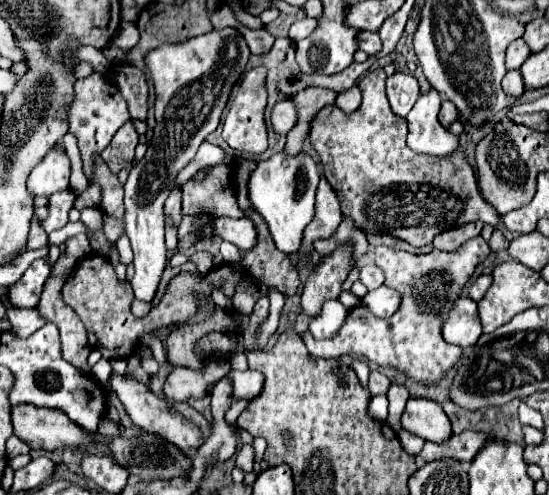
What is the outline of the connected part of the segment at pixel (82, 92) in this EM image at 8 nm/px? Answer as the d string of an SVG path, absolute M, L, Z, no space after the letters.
M92 73L86 79L78 79L74 89L76 89L76 97L74 97L74 103L68 111L68 123L70 123L70 133L78 137L78 149L80 149L80 157L82 157L84 175L88 177L88 181L92 181L94 157L100 155L108 147L114 133L126 121L130 121L130 115L128 115L128 107L126 107L124 97L120 95L120 91L112 83L104 81L102 73Z

